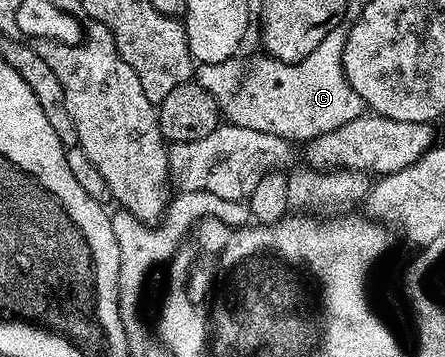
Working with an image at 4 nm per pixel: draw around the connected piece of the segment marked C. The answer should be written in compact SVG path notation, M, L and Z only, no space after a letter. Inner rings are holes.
M336 28L322 39L320 44L332 43L328 51L316 48L308 58L300 63L279 63L268 55L254 57L250 61L252 73L244 77L244 71L234 71L242 75L246 83L268 83L266 87L272 97L280 97L282 103L270 103L272 115L264 113L264 133L274 133L274 137L282 137L296 145L307 144L310 139L317 139L320 135L330 133L348 121L354 121L359 115L365 114L366 108L362 97L354 93L350 81L344 72L345 37L347 32L343 28ZM272 117L272 119L268 119Z

